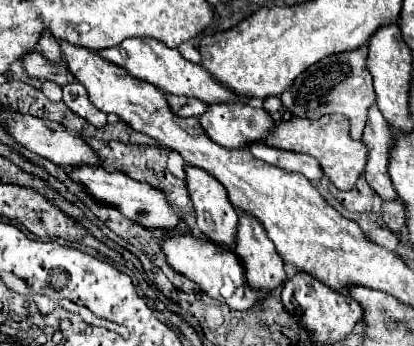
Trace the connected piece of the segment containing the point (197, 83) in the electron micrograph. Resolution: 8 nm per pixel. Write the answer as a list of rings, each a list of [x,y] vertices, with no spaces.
[[[128,38],[119,46],[113,48],[103,48],[97,52],[101,58],[125,68],[131,76],[145,80],[153,86],[163,88],[165,92],[171,94],[183,94],[183,96],[195,96],[203,102],[235,102],[239,100],[229,88],[221,86],[219,82],[215,82],[199,64],[193,64],[189,60],[185,60],[177,48],[169,48],[167,44],[159,42],[159,40],[151,40],[151,38]]]

